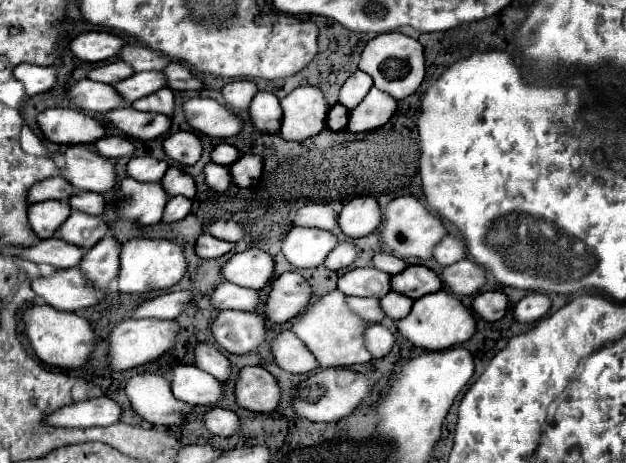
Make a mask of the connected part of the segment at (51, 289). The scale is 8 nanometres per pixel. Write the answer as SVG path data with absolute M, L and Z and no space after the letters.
M56 269L50 277L32 279L36 297L60 311L78 311L98 303L106 293L90 289L80 269Z

